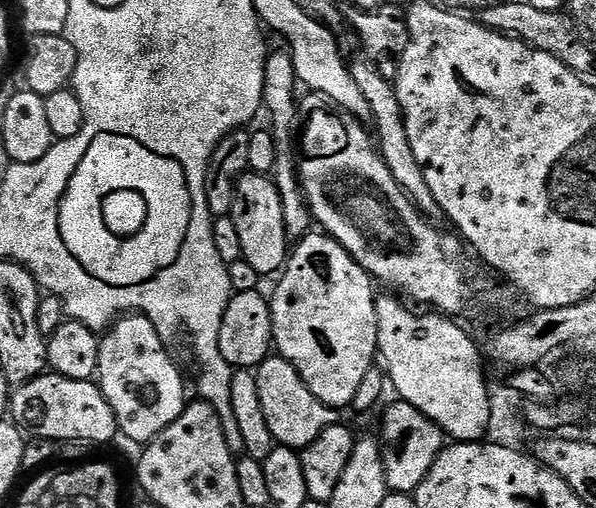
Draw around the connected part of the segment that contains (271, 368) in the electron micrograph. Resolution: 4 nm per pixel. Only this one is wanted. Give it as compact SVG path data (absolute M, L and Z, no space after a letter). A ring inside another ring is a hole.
M280 356L264 358L256 367L257 383L259 384L259 401L263 403L263 416L267 420L267 428L271 428L274 443L289 446L298 452L309 446L325 431L328 426L338 421L338 411L334 407L323 404L307 388L303 376Z

